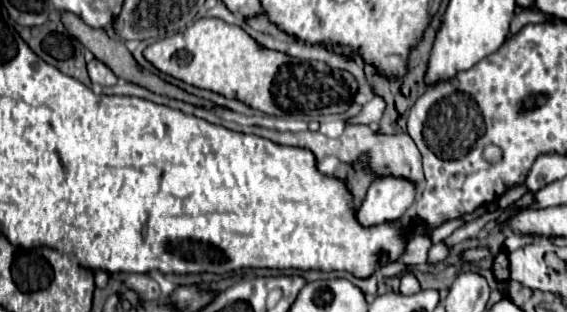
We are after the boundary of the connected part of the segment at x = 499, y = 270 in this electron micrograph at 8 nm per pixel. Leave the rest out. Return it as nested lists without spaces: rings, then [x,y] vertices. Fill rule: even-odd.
[[[501,247],[501,251],[499,251],[499,255],[495,255],[495,259],[493,259],[493,275],[495,275],[495,279],[497,279],[499,283],[511,279],[511,275],[509,275],[507,249],[503,249],[503,247]]]

